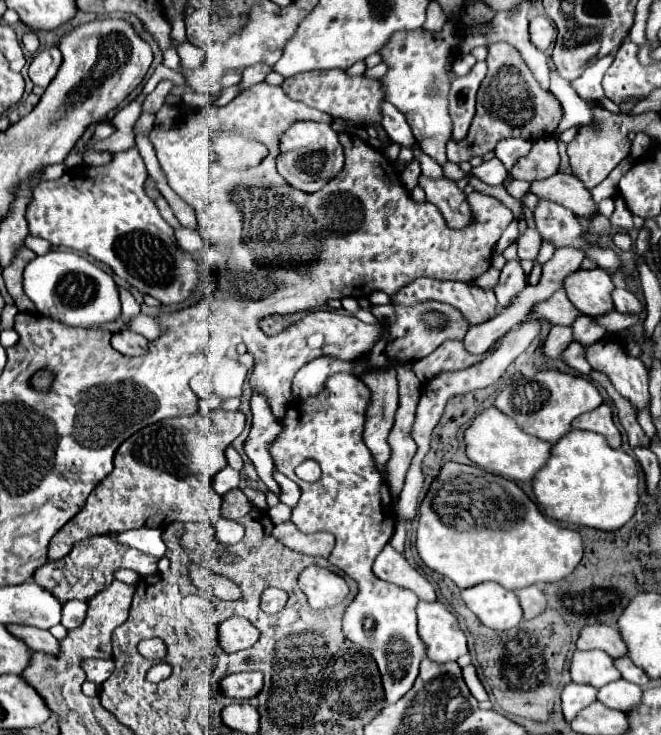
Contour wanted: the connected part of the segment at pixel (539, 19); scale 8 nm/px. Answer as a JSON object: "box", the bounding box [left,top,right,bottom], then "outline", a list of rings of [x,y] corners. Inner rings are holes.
{"box":[529,15,557,51],"outline":[[[537,15],[529,23],[529,35],[531,35],[531,43],[535,43],[537,49],[547,51],[549,45],[557,37],[557,29],[555,29],[555,25],[553,25],[553,21],[549,17]]]}

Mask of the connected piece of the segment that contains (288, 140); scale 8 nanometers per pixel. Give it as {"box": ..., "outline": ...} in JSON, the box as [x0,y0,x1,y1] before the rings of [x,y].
{"box":[277,121,343,191],"outline":[[[311,121],[295,123],[283,133],[279,149],[281,153],[277,157],[277,171],[293,189],[299,191],[319,191],[325,181],[333,179],[343,169],[343,147],[331,125]]]}

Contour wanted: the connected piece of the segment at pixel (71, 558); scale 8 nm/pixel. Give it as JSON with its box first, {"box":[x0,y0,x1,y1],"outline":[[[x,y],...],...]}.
{"box":[33,535,157,603],"outline":[[[95,535],[91,539],[77,543],[67,557],[59,559],[59,561],[47,561],[43,567],[39,567],[35,571],[33,579],[37,585],[51,591],[61,603],[71,601],[71,599],[89,601],[99,591],[103,591],[107,585],[111,585],[113,571],[119,567],[133,569],[139,575],[151,575],[151,573],[157,573],[157,559],[141,553],[139,549],[115,543],[109,535]]]}

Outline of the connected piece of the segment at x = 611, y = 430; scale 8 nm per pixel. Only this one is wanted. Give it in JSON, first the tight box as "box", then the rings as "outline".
{"box":[573,405,621,449],"outline":[[[599,405],[597,409],[579,415],[573,421],[573,429],[585,429],[585,431],[595,431],[597,429],[595,433],[601,433],[609,441],[611,447],[615,447],[615,449],[621,447],[621,433],[613,423],[611,409],[607,405]]]}

